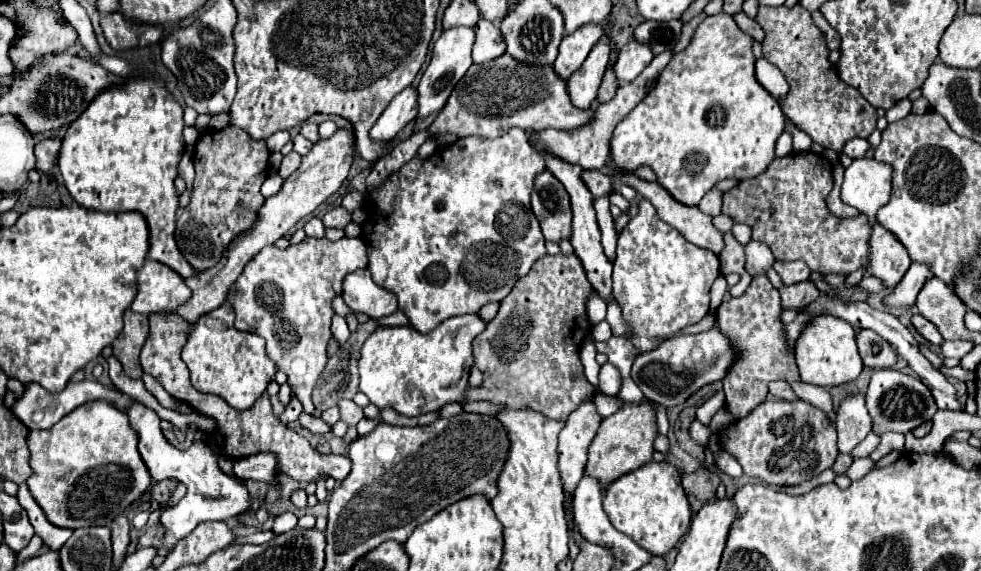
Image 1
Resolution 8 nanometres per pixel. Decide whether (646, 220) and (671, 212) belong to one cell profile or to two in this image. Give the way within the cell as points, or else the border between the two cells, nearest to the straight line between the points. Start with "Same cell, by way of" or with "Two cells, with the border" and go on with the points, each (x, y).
Two cells, with the border (641, 199), (649, 200), (656, 209), (657, 215), (666, 224), (670, 224), (670, 226), (679, 230), (686, 240), (695, 244)

